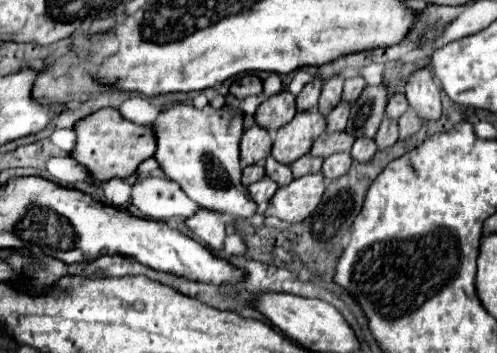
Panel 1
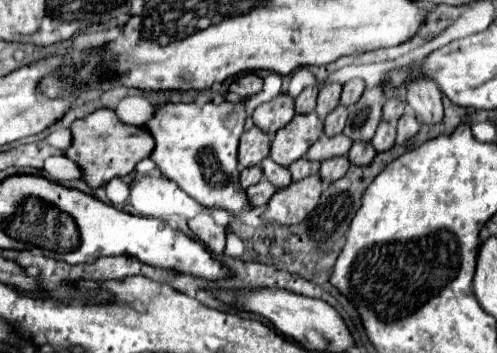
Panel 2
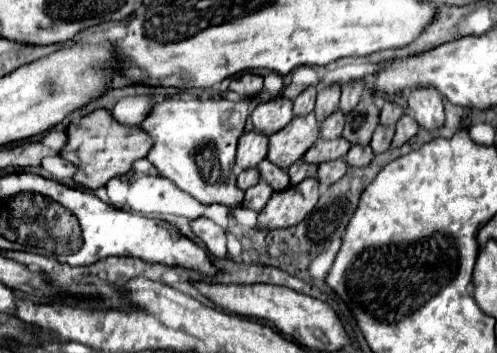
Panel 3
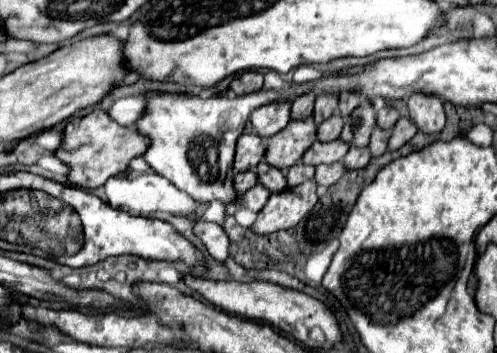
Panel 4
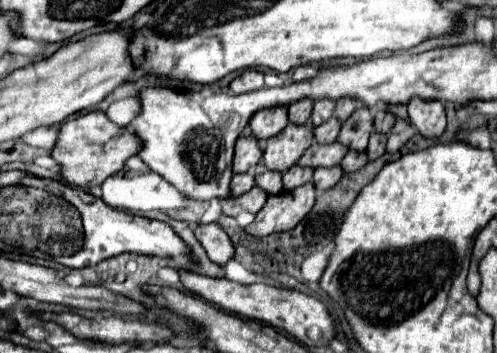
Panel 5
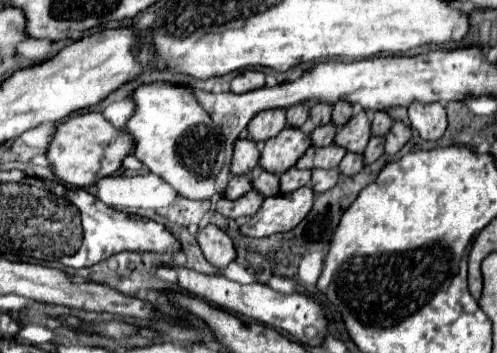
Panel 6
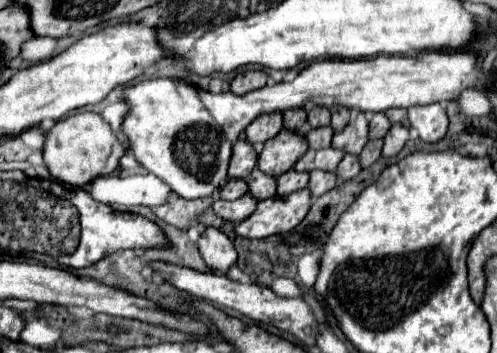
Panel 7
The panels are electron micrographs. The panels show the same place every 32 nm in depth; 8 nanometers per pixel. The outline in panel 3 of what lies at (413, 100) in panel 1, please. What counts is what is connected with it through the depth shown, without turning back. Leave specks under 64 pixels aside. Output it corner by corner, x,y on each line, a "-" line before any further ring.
412,88
408,94
408,108
416,122
426,130
434,130
444,124
442,96
436,88

